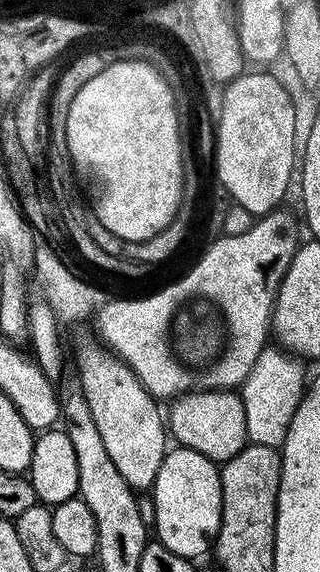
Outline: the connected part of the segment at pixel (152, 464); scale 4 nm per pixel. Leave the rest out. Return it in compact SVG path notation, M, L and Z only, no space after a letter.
M102 342L83 343L75 351L75 363L79 366L77 382L83 390L85 401L88 402L89 410L93 415L94 424L101 433L101 441L105 444L105 450L109 453L109 458L113 460L113 465L117 465L117 473L125 477L125 481L136 492L154 488L157 469L161 469L161 461L169 450L169 431L165 426L165 415L155 396L148 393L145 385L136 375L127 368L127 364L112 353Z

